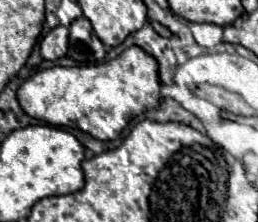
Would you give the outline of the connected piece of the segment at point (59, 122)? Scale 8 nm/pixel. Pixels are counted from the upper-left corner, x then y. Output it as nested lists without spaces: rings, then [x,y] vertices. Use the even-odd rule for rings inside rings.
[[[137,46],[127,48],[123,54],[119,54],[115,60],[93,64],[93,66],[55,66],[47,70],[39,70],[37,74],[29,76],[19,86],[19,104],[21,108],[31,116],[45,124],[59,126],[59,128],[79,128],[87,134],[91,134],[97,140],[115,140],[121,130],[129,124],[133,116],[139,116],[155,106],[159,106],[159,74],[157,74],[157,62],[147,52],[143,52]]]

